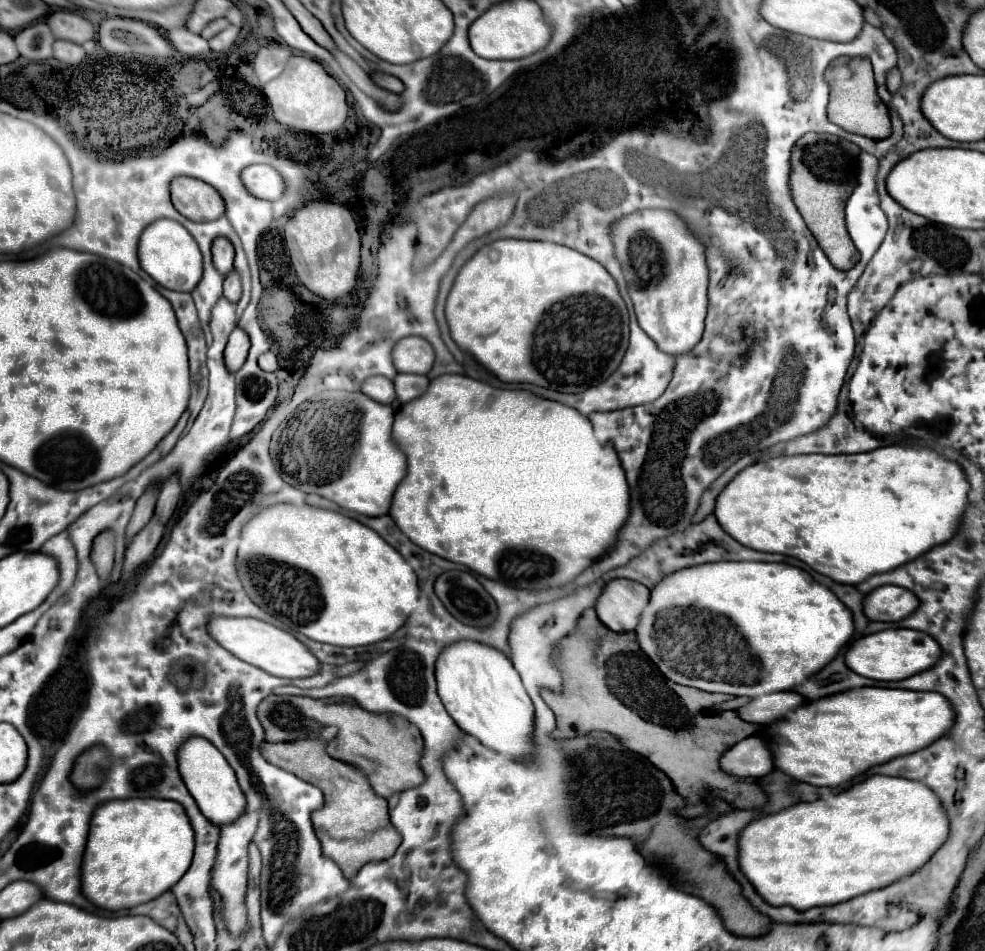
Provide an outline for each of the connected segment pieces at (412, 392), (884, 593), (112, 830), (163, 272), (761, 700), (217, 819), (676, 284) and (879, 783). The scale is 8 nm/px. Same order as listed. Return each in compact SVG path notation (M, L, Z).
M398 373L394 377L394 387L396 387L396 397L400 403L408 403L416 397L420 397L428 389L430 379L426 375L404 375Z
M884 585L864 597L864 615L870 621L900 621L916 609L916 597L906 589Z
M150 797L114 799L100 803L90 819L90 833L82 857L82 893L94 905L108 911L120 911L142 905L150 899L156 899L160 893L164 893L164 889L176 885L176 881L188 871L188 865L192 861L192 849L194 833L188 815L180 803Z
M158 219L152 225L148 225L138 243L138 259L140 267L166 289L192 291L200 281L202 273L200 249L196 249L194 237L178 221Z
M782 691L782 693L770 693L764 697L756 697L742 705L736 713L740 719L748 723L768 725L772 721L778 721L780 717L786 717L790 711L800 707L804 703L804 697L794 691Z
M190 737L180 745L178 749L178 771L182 775L184 785L188 787L190 795L198 803L200 811L206 819L210 819L214 825L226 825L236 821L244 809L246 809L246 797L238 787L234 769L228 765L224 755L204 737Z
M642 209L624 215L612 225L610 235L614 243L614 255L620 261L624 279L628 283L638 325L664 353L680 355L690 351L702 339L706 305L708 305L708 297L706 297L708 265L706 265L704 245L692 235L692 231L688 229L688 225L682 221L680 215L666 209Z
M872 775L838 795L810 803L796 803L752 821L738 837L738 865L764 901L776 907L790 905L804 911L810 907L848 901L914 873L936 849L940 849L946 837L948 817L932 789L910 779Z

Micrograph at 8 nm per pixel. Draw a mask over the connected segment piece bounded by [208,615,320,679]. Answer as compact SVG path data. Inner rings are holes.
M212 615L208 619L208 633L210 637L214 637L216 643L220 643L224 649L228 649L238 659L276 677L288 677L288 679L310 677L320 669L318 659L306 649L304 643L300 643L292 633L280 627L274 627L266 621L260 621L260 619Z

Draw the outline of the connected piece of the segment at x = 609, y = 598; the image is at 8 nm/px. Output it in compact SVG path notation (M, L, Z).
M612 579L596 599L598 619L612 631L634 631L638 617L648 605L650 589L630 579Z

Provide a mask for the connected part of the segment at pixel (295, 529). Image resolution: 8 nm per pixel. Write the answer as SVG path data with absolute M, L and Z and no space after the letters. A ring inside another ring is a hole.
M278 503L256 513L242 527L236 571L248 597L280 619L290 631L340 647L358 647L388 639L404 625L408 607L418 599L416 573L412 573L412 567L396 553L396 549L380 539L376 531L338 511L312 505Z

